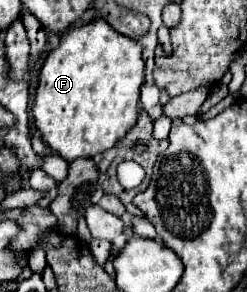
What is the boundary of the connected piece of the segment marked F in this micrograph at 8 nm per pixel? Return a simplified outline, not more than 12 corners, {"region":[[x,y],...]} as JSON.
{"region":[[106,19],[70,27],[32,117],[72,163],[138,117],[144,59]]}

